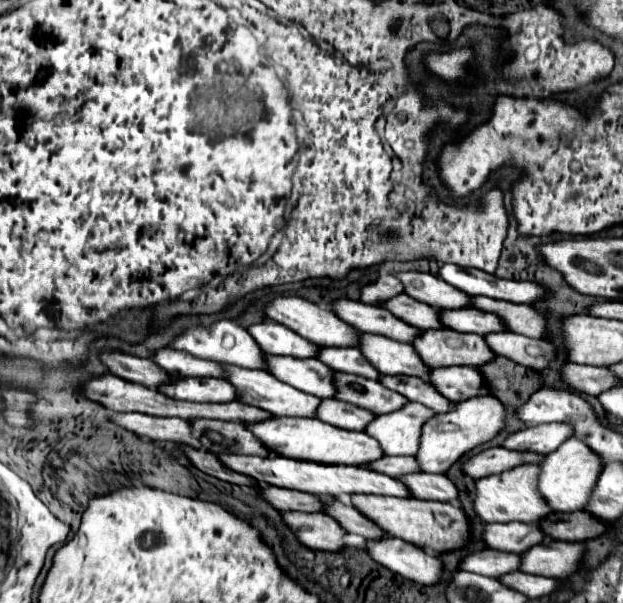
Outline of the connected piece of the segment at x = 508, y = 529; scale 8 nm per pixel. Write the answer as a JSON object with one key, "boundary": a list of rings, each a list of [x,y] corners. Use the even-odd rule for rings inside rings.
{"boundary":[[[488,523],[484,525],[482,539],[488,549],[504,553],[522,553],[524,549],[544,541],[544,537],[540,537],[540,529],[526,523]]]}

